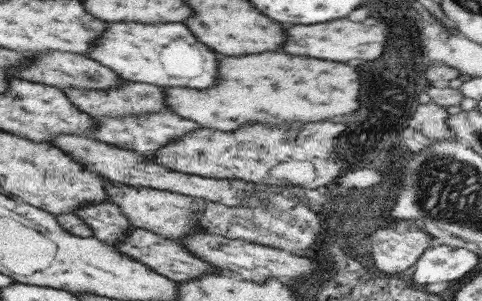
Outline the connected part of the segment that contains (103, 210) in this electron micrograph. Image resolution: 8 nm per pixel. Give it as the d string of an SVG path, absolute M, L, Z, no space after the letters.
M90 201L72 211L92 231L92 236L113 246L124 233L131 232L131 223L126 215L111 201Z

